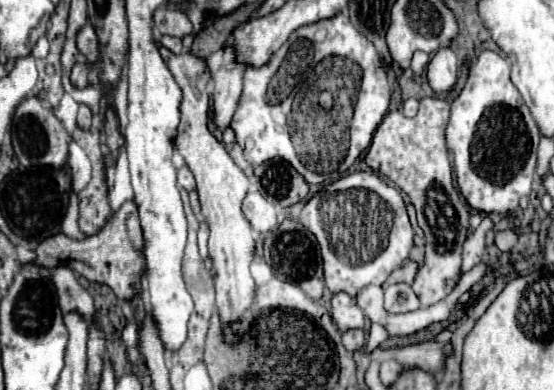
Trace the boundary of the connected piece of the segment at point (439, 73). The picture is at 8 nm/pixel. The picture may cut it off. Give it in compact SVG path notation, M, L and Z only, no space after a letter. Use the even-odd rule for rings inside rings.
M446 47L438 49L426 65L426 81L436 93L450 91L458 81L458 57Z

